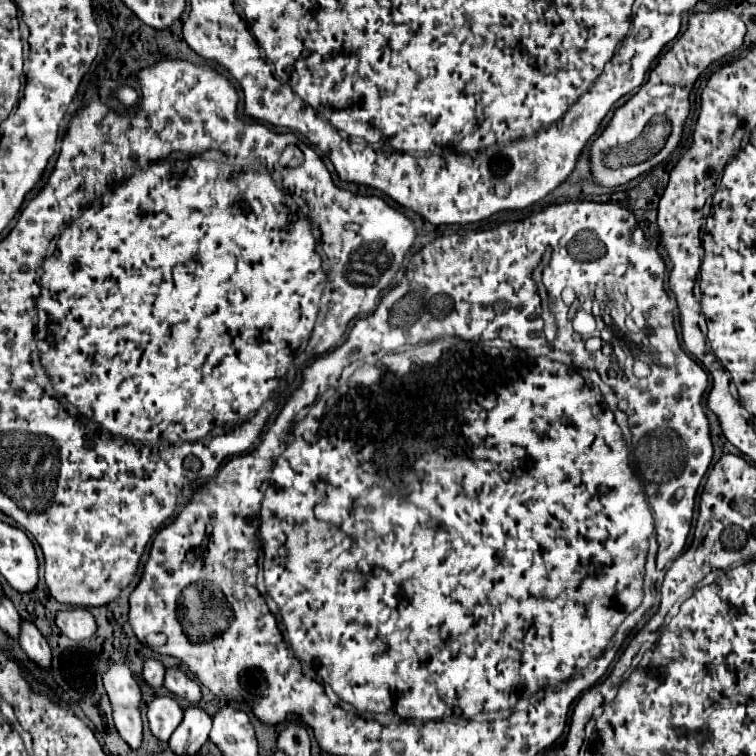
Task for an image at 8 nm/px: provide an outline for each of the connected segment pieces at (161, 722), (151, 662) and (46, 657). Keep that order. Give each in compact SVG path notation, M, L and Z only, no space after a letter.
M156 696L148 704L148 720L150 730L158 740L168 742L170 734L182 722L182 706L174 696Z
M148 658L144 660L144 680L152 686L152 688L160 688L162 680L164 680L164 664L156 658Z
M30 620L20 622L20 638L18 638L18 642L20 642L22 650L28 654L30 660L34 660L42 668L50 666L50 660L52 660L50 646L48 646L46 638L40 634L40 630L34 626L34 622L30 622Z

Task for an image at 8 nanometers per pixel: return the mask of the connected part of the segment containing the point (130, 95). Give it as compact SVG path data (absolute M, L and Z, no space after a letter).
M128 86L118 88L116 98L118 98L122 104L126 104L126 106L134 106L134 104L138 102L138 94L136 94L136 90L132 90L132 88L128 88Z

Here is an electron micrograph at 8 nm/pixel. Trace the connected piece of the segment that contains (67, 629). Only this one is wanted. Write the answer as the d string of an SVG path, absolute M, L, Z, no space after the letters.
M76 608L76 610L60 610L56 614L56 626L72 640L82 642L88 640L96 632L94 616L88 614L88 610Z

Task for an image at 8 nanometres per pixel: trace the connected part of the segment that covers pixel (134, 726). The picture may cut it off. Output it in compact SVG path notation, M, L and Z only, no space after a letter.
M116 706L114 708L114 722L116 722L116 728L118 728L120 736L128 742L128 746L132 750L136 750L140 746L140 742L142 742L142 718L140 718L140 710Z

